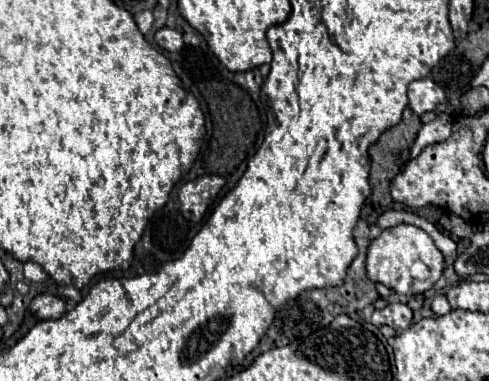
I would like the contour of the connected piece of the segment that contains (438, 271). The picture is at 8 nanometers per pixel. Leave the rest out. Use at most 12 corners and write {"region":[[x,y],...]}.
{"region":[[414,225],[382,231],[366,271],[400,295],[424,293],[444,257]]}

